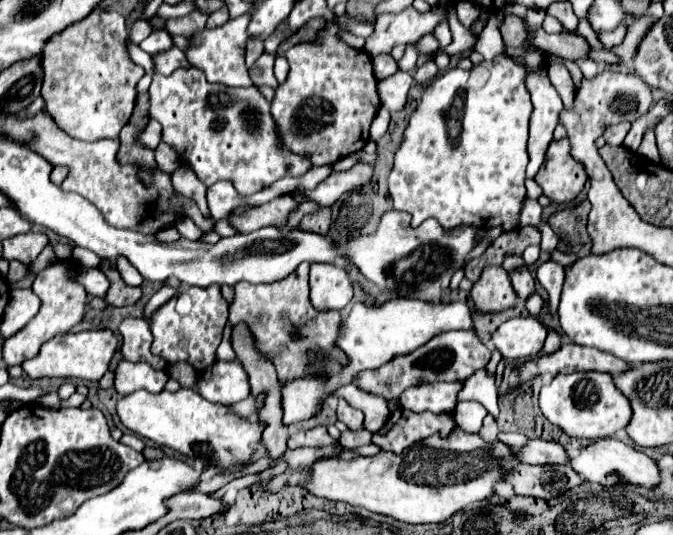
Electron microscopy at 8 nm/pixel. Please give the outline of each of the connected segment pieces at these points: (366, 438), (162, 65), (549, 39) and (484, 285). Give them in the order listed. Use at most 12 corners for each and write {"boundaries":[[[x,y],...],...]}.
{"boundaries":[[[366,429],[344,431],[340,443],[348,449],[372,443]],[[178,47],[156,55],[156,73],[168,75],[178,67],[190,67]],[[538,29],[534,45],[568,61],[590,59],[578,35]],[[486,267],[470,291],[478,313],[516,305],[502,267]]]}

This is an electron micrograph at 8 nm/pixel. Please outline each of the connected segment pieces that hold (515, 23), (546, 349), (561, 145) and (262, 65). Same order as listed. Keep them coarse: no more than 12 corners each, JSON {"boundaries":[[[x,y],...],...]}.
{"boundaries":[[[506,15],[502,27],[504,43],[524,45],[524,19]],[[548,328],[541,354],[550,354],[561,346],[561,336]],[[568,137],[550,143],[534,177],[554,203],[572,201],[588,175]],[[262,53],[250,67],[254,85],[278,87],[272,73],[274,55]]]}

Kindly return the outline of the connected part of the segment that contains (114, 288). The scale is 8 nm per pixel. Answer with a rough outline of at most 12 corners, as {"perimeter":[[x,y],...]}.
{"perimeter":[[108,259],[102,261],[110,289],[110,305],[134,305],[142,295],[140,287],[126,285],[118,269]]}

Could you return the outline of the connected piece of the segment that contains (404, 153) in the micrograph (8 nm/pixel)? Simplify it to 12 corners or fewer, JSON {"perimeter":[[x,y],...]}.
{"perimeter":[[528,67],[428,85],[388,177],[412,225],[516,227]]}

